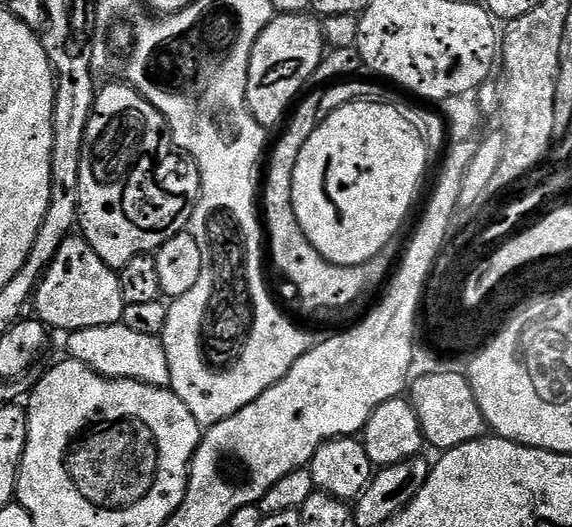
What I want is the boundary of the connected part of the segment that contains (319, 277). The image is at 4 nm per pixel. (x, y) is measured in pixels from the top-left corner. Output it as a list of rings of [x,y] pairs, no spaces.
[[[304,97],[299,102],[304,106],[304,111],[297,111],[300,119],[293,119],[296,127],[283,128],[284,136],[277,141],[276,148],[268,159],[268,176],[264,179],[264,189],[262,185],[262,223],[264,219],[264,227],[268,230],[268,251],[272,254],[272,263],[276,266],[277,273],[296,290],[296,299],[306,310],[324,311],[327,307],[348,307],[355,299],[362,298],[376,286],[379,288],[389,278],[390,263],[388,267],[387,254],[381,253],[357,267],[338,267],[320,256],[318,249],[314,249],[300,232],[292,208],[292,170],[302,145],[306,145],[317,123],[311,112],[312,99]]]

